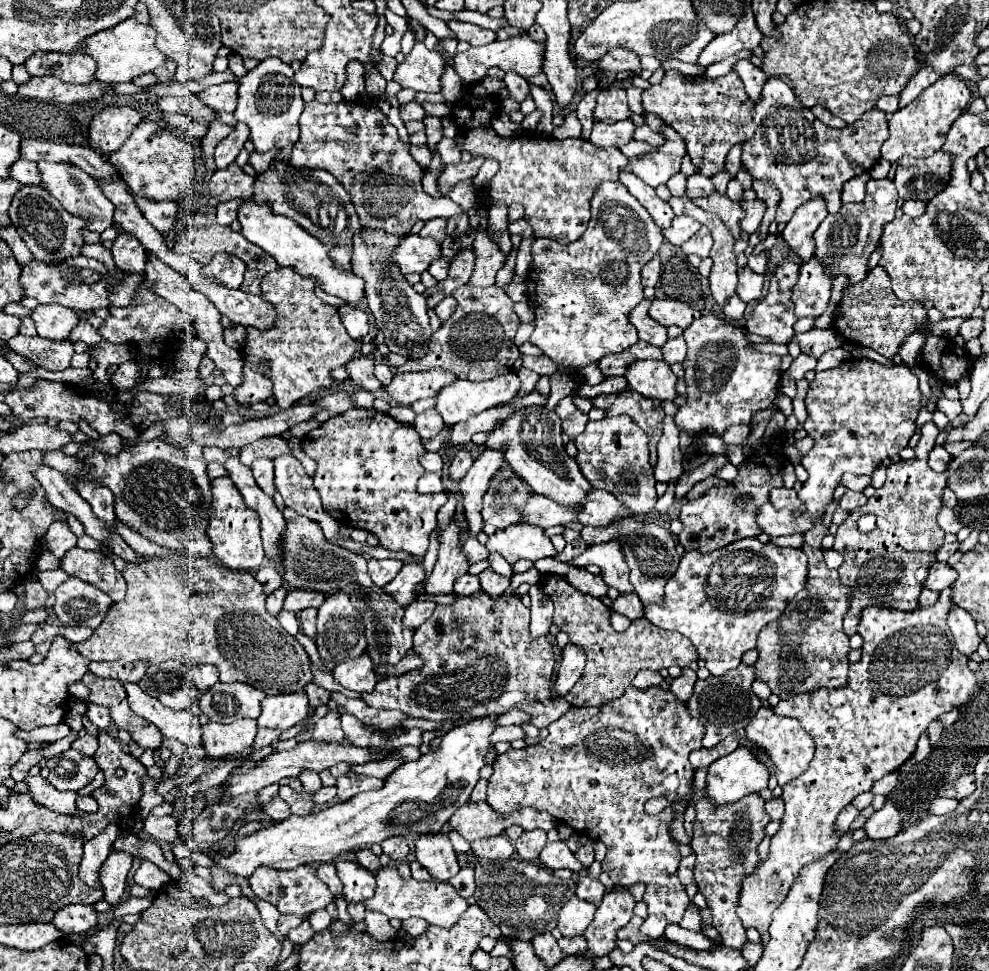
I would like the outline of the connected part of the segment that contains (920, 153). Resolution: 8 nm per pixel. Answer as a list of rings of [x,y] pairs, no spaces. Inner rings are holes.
[[[952,73],[940,77],[940,81],[930,85],[920,97],[916,97],[916,101],[908,103],[906,107],[898,109],[892,115],[892,119],[888,121],[890,137],[882,145],[882,159],[894,163],[902,155],[920,159],[920,157],[930,157],[936,151],[940,151],[952,121],[956,121],[956,117],[960,117],[960,113],[964,113],[964,109],[968,109],[970,99],[972,99],[970,89],[964,85],[962,79],[958,79]]]

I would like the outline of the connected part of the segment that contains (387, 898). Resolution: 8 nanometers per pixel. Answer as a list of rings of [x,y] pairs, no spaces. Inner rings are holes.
[[[394,865],[382,867],[376,873],[376,893],[364,901],[368,911],[380,911],[386,917],[394,917],[394,919],[408,919],[410,917],[418,917],[426,919],[430,925],[438,925],[438,927],[448,928],[454,925],[460,917],[460,913],[464,913],[464,909],[468,907],[466,899],[458,895],[458,891],[450,885],[450,883],[440,883],[440,881],[430,881],[430,883],[420,883],[416,879],[402,879],[398,875],[398,869]]]

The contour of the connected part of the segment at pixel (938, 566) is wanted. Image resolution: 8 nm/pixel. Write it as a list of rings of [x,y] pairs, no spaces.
[[[936,561],[934,567],[930,569],[930,575],[928,575],[924,587],[932,589],[932,591],[942,591],[942,589],[950,587],[956,581],[956,577],[958,577],[958,573],[948,563]]]

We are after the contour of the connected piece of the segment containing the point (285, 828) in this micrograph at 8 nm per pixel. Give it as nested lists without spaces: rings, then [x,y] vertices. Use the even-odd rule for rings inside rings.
[[[486,715],[448,731],[436,751],[424,753],[418,761],[402,763],[394,773],[390,773],[380,791],[360,793],[350,801],[320,811],[318,815],[290,815],[282,823],[238,839],[232,853],[224,857],[212,855],[210,887],[224,893],[228,885],[236,883],[236,877],[248,879],[258,867],[290,871],[300,865],[334,861],[356,847],[382,843],[392,835],[400,835],[412,843],[416,835],[438,833],[452,813],[460,805],[468,803],[470,793],[480,779],[480,769],[486,765],[486,755],[494,747],[490,735],[498,727],[496,719],[498,715]]]

